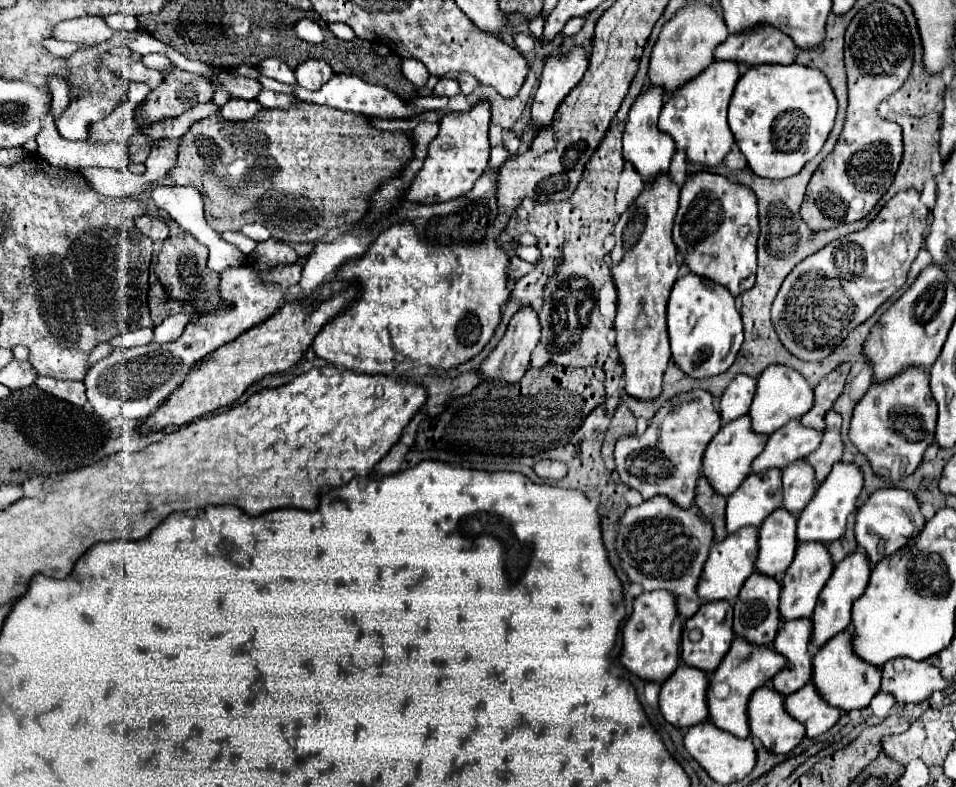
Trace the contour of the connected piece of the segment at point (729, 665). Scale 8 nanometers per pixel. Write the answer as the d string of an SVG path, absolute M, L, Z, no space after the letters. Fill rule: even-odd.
M736 636L728 654L724 656L724 660L720 662L720 666L716 668L716 672L712 676L713 685L708 690L710 720L718 728L722 728L738 738L748 738L750 726L748 726L748 710L746 708L748 708L750 696L756 688L768 684L772 680L772 676L776 672L780 672L780 668L784 668L784 666L786 666L784 656L780 656L774 648L758 646L758 644L752 644L752 642ZM714 682L718 682L718 684L714 684Z

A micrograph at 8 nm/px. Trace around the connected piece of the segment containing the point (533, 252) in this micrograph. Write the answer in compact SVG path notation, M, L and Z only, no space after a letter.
M518 246L516 254L518 254L522 260L532 262L532 264L536 264L536 260L540 260L540 250L538 250L538 248L526 248L526 246Z

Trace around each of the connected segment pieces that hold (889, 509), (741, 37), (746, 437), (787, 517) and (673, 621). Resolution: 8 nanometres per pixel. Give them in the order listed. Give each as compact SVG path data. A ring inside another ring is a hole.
M880 488L874 494L870 494L870 498L866 500L866 504L858 510L854 532L856 532L858 546L862 546L864 552L866 552L866 556L868 556L868 560L872 564L876 564L882 556L894 554L902 546L906 546L908 540L912 540L916 534L920 534L920 530L924 528L924 524L926 524L926 520L922 518L920 504L918 504L918 500L916 500L916 496L912 492L908 492L904 488ZM878 538L886 540L884 554L880 554L876 550Z
M760 24L748 32L730 34L714 52L716 60L736 60L744 64L792 64L804 50L770 24Z
M740 416L740 420L732 420L720 428L720 432L712 438L708 444L704 458L702 458L702 474L710 480L710 484L720 492L722 496L730 496L736 492L736 488L744 482L744 478L750 474L752 460L764 450L768 436L762 436L752 430L750 416Z
M784 506L776 508L762 522L758 538L756 570L780 580L796 552L796 516Z
M644 592L634 600L634 612L622 630L620 662L642 680L664 682L680 662L682 618L676 612L672 592Z

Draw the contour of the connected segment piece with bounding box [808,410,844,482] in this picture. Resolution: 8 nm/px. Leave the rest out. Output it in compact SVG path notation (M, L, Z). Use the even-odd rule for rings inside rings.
M828 410L822 444L818 446L818 450L812 452L812 456L808 456L810 464L816 470L816 480L818 482L822 482L830 474L832 466L842 458L844 444L842 444L842 438L840 438L840 424L842 424L840 414L836 410Z

